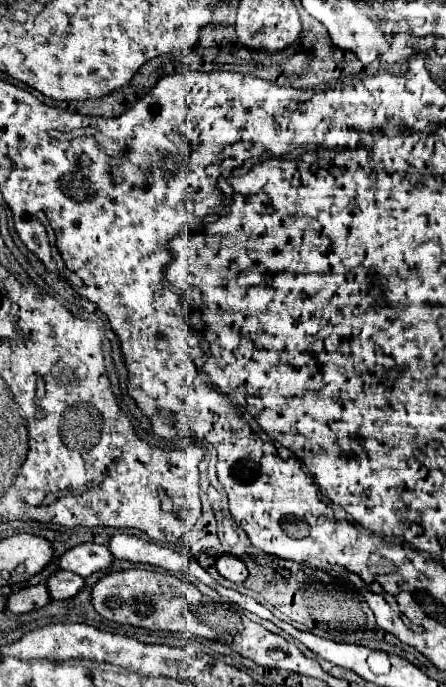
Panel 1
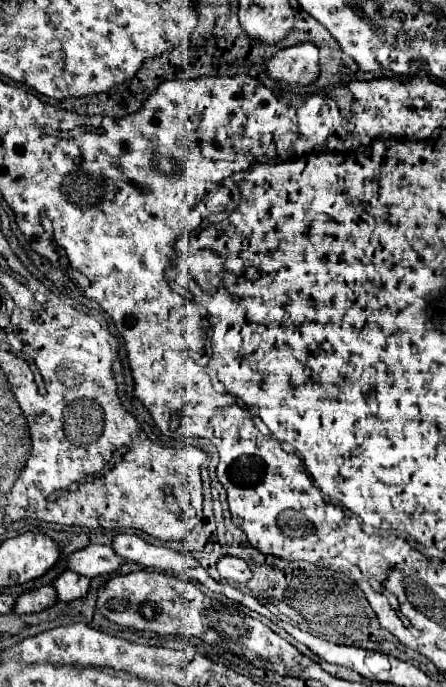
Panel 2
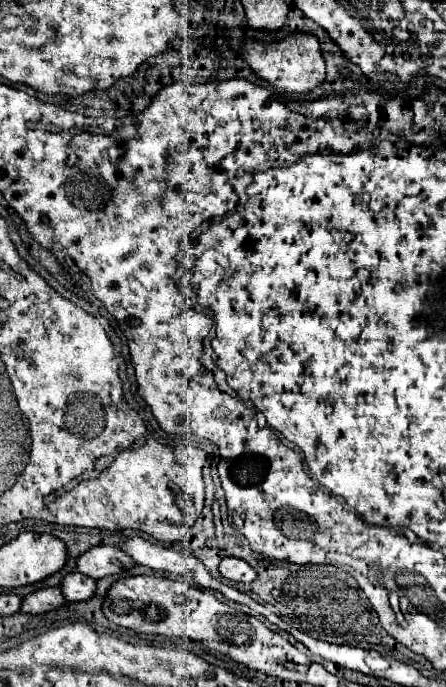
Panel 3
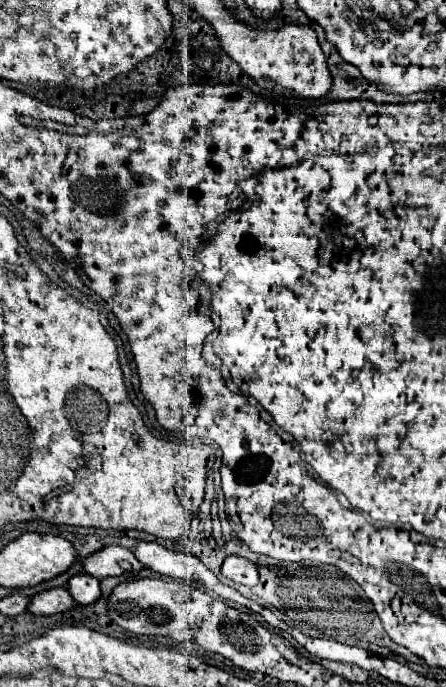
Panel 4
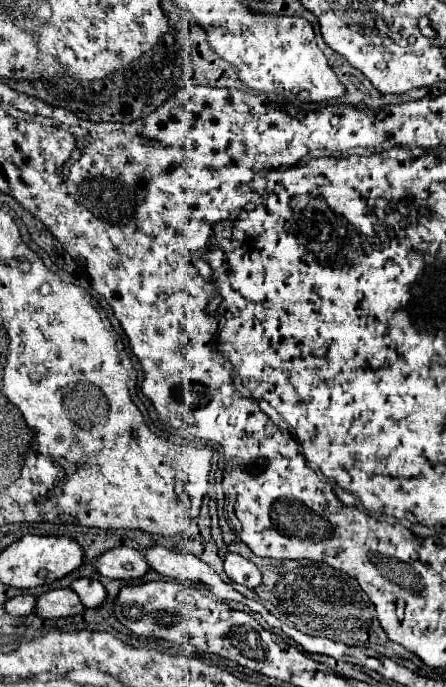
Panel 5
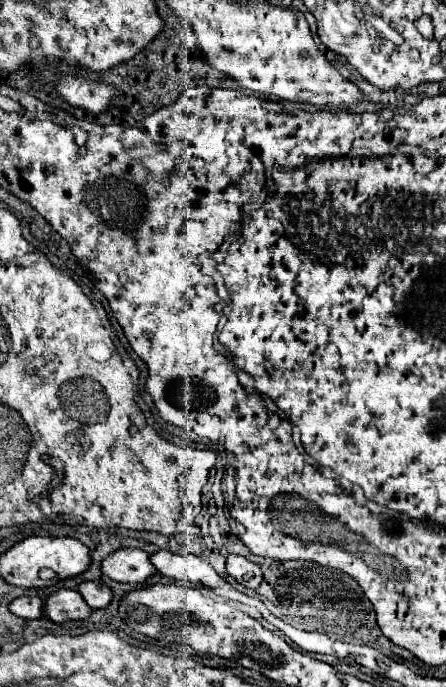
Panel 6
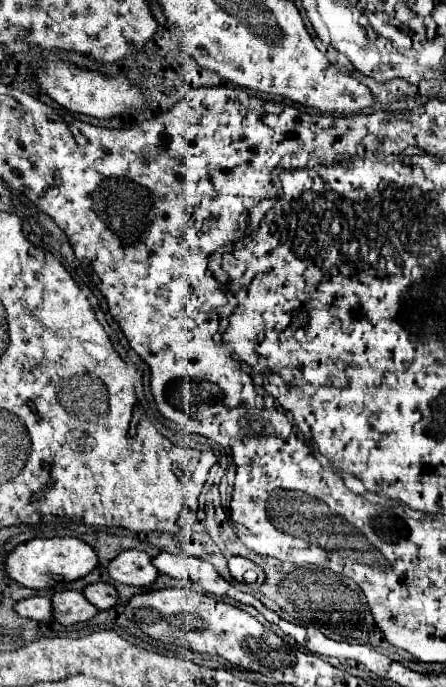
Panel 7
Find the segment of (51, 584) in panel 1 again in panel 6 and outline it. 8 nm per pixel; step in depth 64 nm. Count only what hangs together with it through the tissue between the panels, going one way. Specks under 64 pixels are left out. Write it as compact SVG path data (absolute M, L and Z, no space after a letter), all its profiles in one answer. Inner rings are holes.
M82 582L78 586L78 592L80 596L84 598L84 602L92 608L92 610L98 610L98 608L104 608L110 604L112 600L112 592L106 584L102 582Z

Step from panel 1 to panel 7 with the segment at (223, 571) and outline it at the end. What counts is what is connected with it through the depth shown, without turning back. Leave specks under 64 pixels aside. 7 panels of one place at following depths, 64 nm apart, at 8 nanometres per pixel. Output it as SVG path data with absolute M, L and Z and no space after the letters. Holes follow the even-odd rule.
M232 556L228 560L228 568L230 568L230 576L238 583L249 584L252 586L258 580L265 580L265 574L262 568L242 556Z

